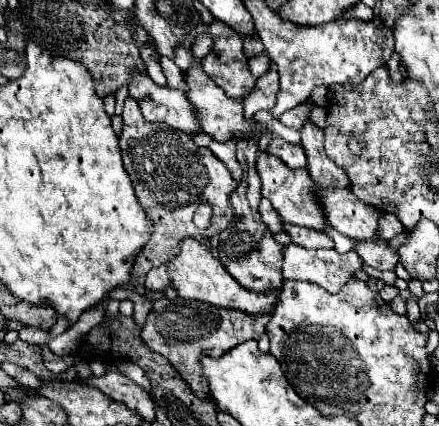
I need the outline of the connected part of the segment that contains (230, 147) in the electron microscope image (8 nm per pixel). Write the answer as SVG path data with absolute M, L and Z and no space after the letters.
M232 140L230 142L212 142L208 148L212 150L212 154L216 154L226 164L232 178L238 182L242 176L242 170L240 170L240 164L236 162L236 140L234 142Z

